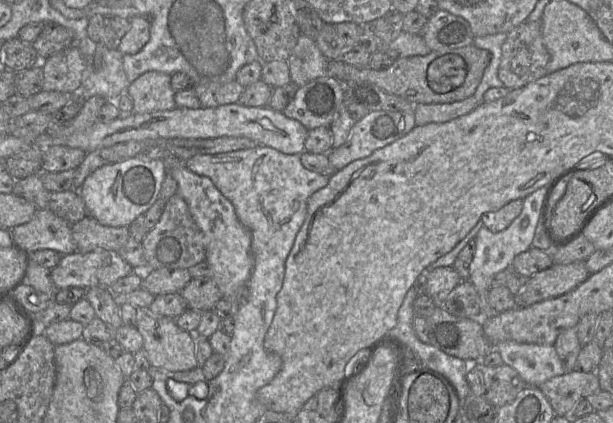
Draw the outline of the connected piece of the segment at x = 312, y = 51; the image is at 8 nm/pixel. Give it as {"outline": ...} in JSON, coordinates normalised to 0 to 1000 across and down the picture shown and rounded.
{"outline":[[[491,80],[468,139],[475,194],[489,206],[511,187],[535,180],[535,144],[514,97]]]}

